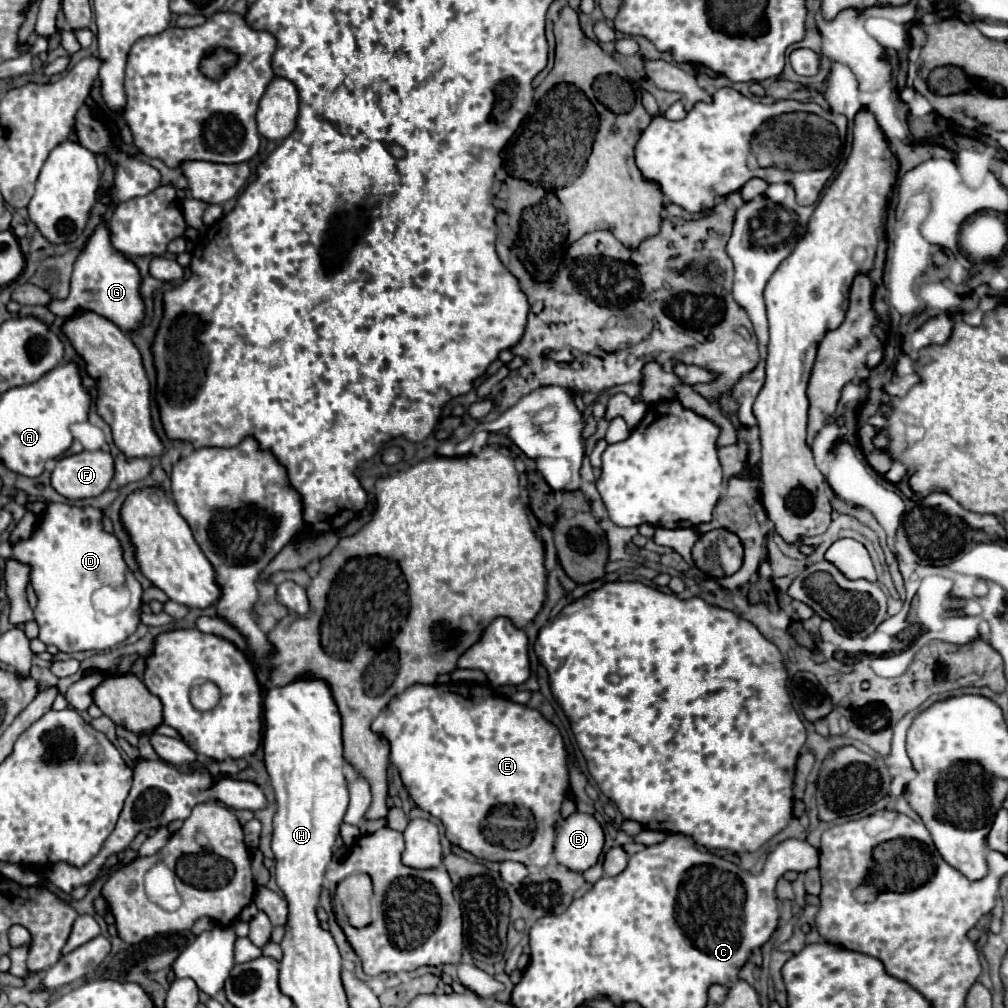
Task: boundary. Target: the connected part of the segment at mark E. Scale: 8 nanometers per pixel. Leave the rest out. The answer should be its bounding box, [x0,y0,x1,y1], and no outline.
[373,684,569,866]

